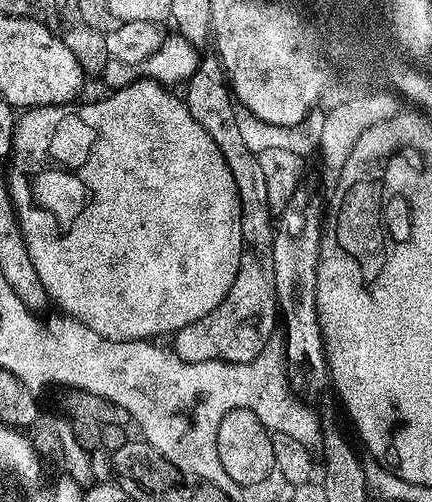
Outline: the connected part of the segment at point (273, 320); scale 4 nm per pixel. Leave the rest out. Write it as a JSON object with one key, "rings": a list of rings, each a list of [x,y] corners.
{"rings":[[[201,59],[194,75],[186,82],[188,88],[182,92],[184,105],[190,110],[190,118],[214,138],[214,146],[222,150],[230,174],[234,174],[238,186],[238,198],[242,210],[242,238],[244,252],[240,255],[238,274],[234,274],[234,286],[222,298],[222,302],[206,318],[182,326],[171,337],[171,351],[178,358],[191,364],[211,360],[225,360],[231,364],[250,362],[273,339],[272,331],[278,328],[276,287],[272,281],[272,234],[274,211],[268,205],[265,175],[259,166],[259,158],[242,142],[238,131],[238,113],[234,97],[226,83],[224,69],[219,59]]]}

